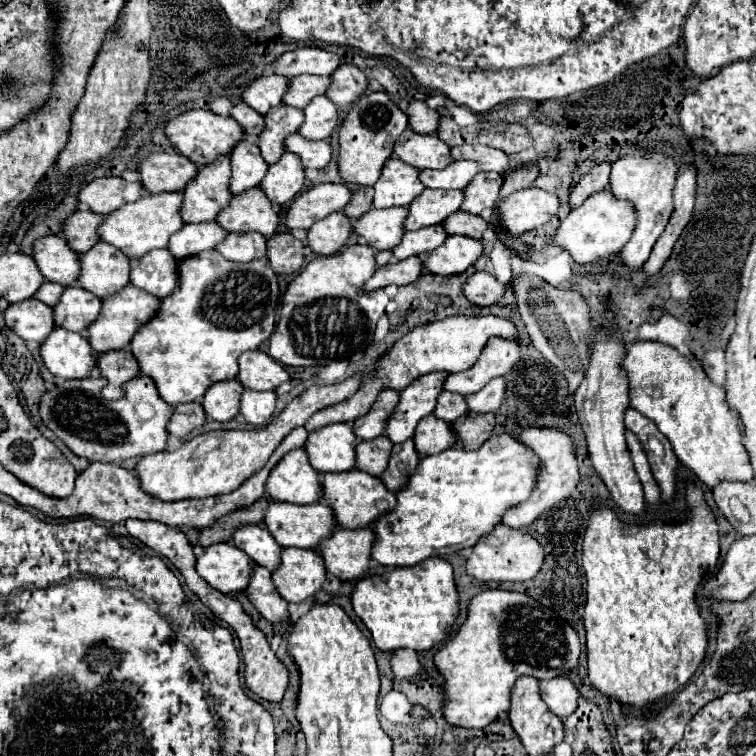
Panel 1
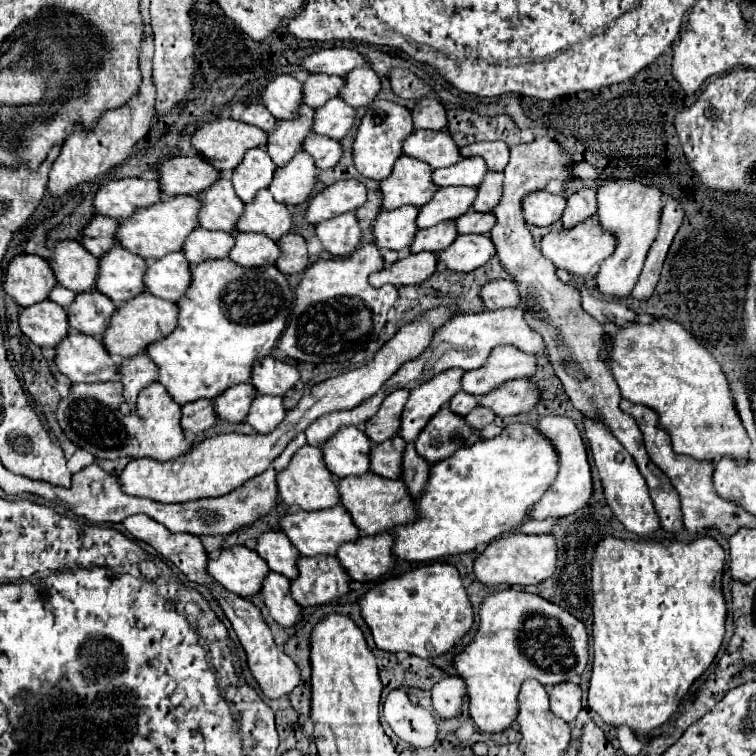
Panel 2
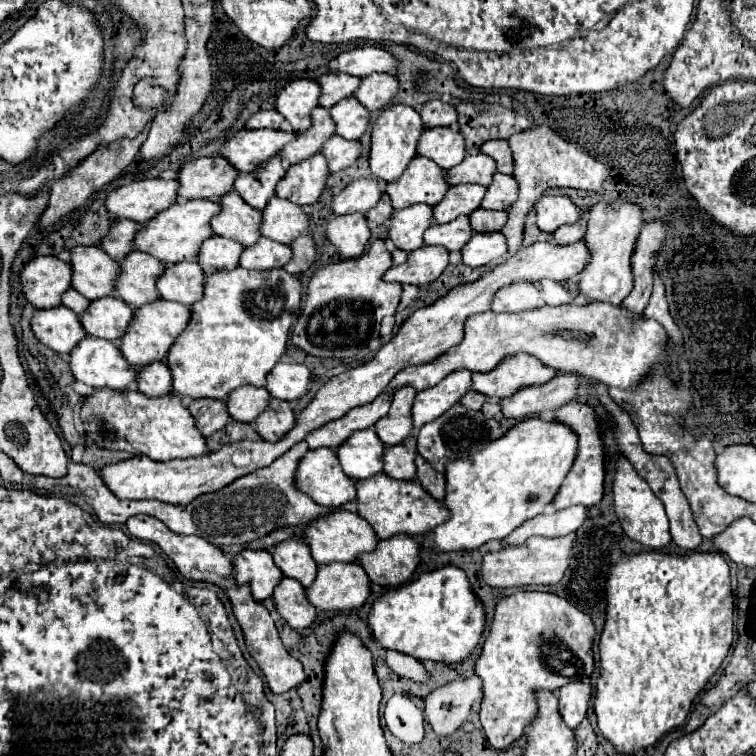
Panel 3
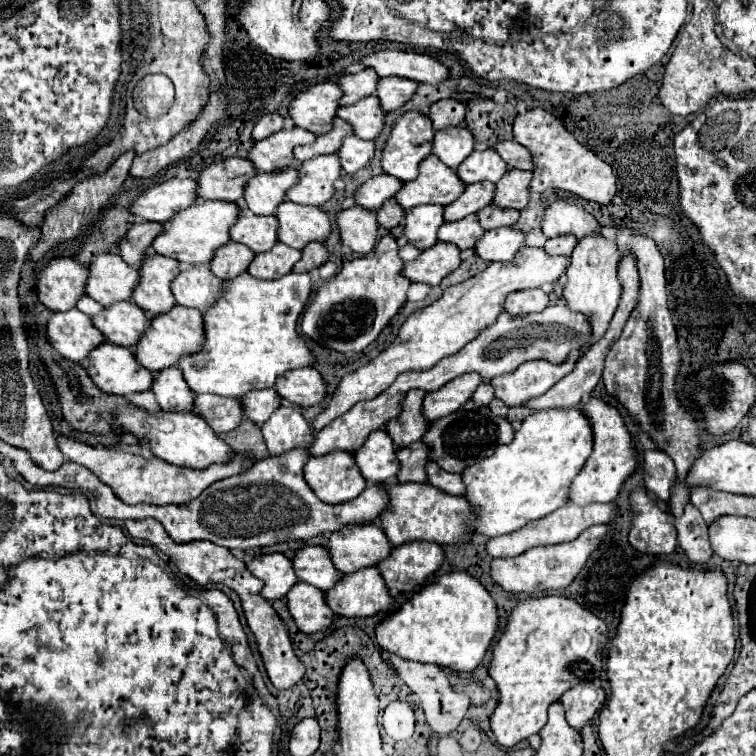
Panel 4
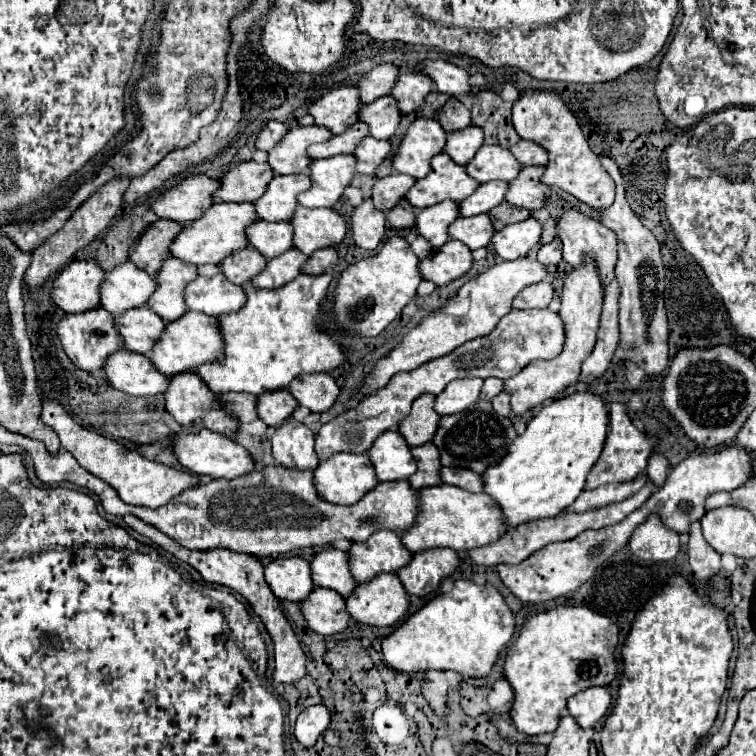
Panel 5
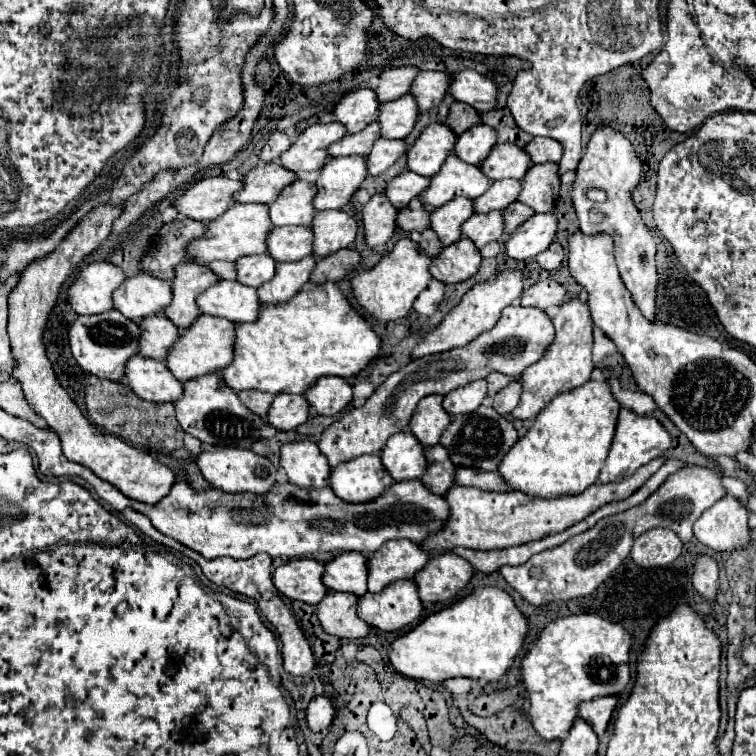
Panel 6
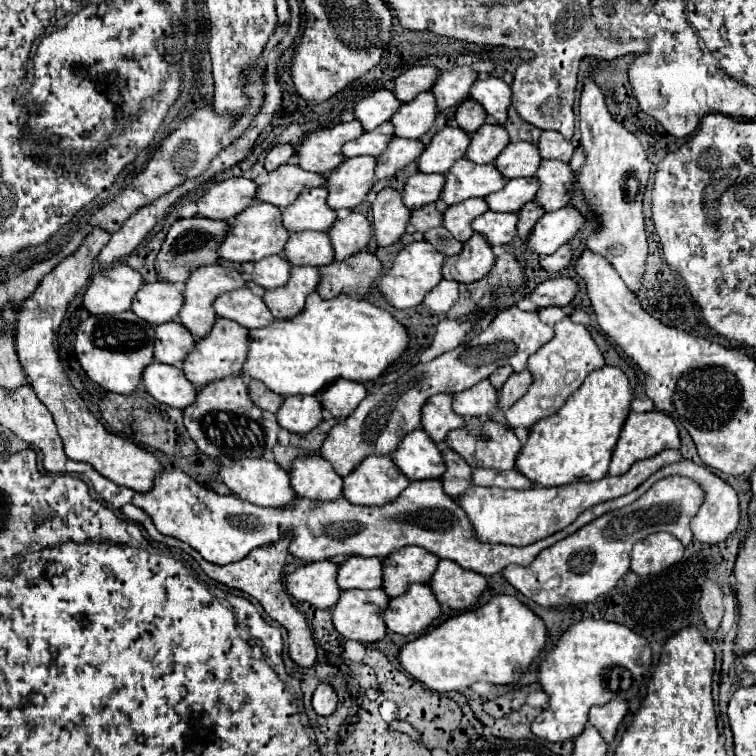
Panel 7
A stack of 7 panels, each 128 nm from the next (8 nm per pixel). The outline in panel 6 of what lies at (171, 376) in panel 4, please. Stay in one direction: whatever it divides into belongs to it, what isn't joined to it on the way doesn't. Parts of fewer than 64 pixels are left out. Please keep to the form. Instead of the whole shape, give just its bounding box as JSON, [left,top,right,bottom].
[174,374,264,448]

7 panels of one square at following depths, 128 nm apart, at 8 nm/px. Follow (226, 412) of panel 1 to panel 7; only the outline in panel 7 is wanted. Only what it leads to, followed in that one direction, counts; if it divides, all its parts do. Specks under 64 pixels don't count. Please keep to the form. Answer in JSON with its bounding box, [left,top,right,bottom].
[276,396,322,432]

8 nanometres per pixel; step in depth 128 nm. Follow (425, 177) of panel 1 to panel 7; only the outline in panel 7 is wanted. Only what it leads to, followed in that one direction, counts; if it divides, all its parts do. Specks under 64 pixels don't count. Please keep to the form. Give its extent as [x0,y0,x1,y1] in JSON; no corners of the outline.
[494,142,542,180]

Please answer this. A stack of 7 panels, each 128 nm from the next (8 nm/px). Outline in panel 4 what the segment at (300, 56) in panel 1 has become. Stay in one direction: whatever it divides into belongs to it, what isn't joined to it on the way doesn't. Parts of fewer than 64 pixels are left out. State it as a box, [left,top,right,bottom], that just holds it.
[360,50,448,82]

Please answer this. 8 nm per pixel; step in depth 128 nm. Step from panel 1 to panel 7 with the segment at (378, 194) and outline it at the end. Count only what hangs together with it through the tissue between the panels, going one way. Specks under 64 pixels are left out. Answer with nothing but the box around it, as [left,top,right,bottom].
[440,158,506,206]

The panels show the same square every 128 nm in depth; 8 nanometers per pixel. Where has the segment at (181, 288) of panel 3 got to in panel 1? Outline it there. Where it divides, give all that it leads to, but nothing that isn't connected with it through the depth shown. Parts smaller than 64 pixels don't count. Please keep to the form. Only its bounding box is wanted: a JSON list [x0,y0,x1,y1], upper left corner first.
[130,250,178,298]

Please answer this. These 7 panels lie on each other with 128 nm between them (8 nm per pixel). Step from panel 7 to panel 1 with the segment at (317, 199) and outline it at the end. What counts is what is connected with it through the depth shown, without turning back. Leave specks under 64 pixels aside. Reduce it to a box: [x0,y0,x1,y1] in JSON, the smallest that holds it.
[230,140,268,194]

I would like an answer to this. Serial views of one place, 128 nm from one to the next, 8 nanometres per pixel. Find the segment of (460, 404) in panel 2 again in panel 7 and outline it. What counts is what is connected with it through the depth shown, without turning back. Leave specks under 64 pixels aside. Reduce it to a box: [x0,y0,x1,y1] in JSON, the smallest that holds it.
[488,366,512,390]

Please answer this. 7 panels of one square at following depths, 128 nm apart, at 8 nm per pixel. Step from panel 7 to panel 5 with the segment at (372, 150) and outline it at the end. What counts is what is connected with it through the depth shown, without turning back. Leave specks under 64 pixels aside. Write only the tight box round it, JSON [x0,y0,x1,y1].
[308,122,368,160]

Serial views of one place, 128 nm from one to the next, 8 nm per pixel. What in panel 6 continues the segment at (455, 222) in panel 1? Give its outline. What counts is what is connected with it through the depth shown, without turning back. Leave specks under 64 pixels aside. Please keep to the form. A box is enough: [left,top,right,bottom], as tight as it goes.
[502,202,534,234]

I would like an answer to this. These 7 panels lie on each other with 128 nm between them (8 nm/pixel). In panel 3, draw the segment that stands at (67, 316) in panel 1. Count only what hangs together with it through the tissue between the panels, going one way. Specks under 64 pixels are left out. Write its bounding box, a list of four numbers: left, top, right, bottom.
[78,296,132,342]

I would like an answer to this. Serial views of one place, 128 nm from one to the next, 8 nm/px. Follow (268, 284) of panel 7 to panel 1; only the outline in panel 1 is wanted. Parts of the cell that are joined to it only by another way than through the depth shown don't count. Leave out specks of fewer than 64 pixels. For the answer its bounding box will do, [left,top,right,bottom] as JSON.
[168,222,226,260]

